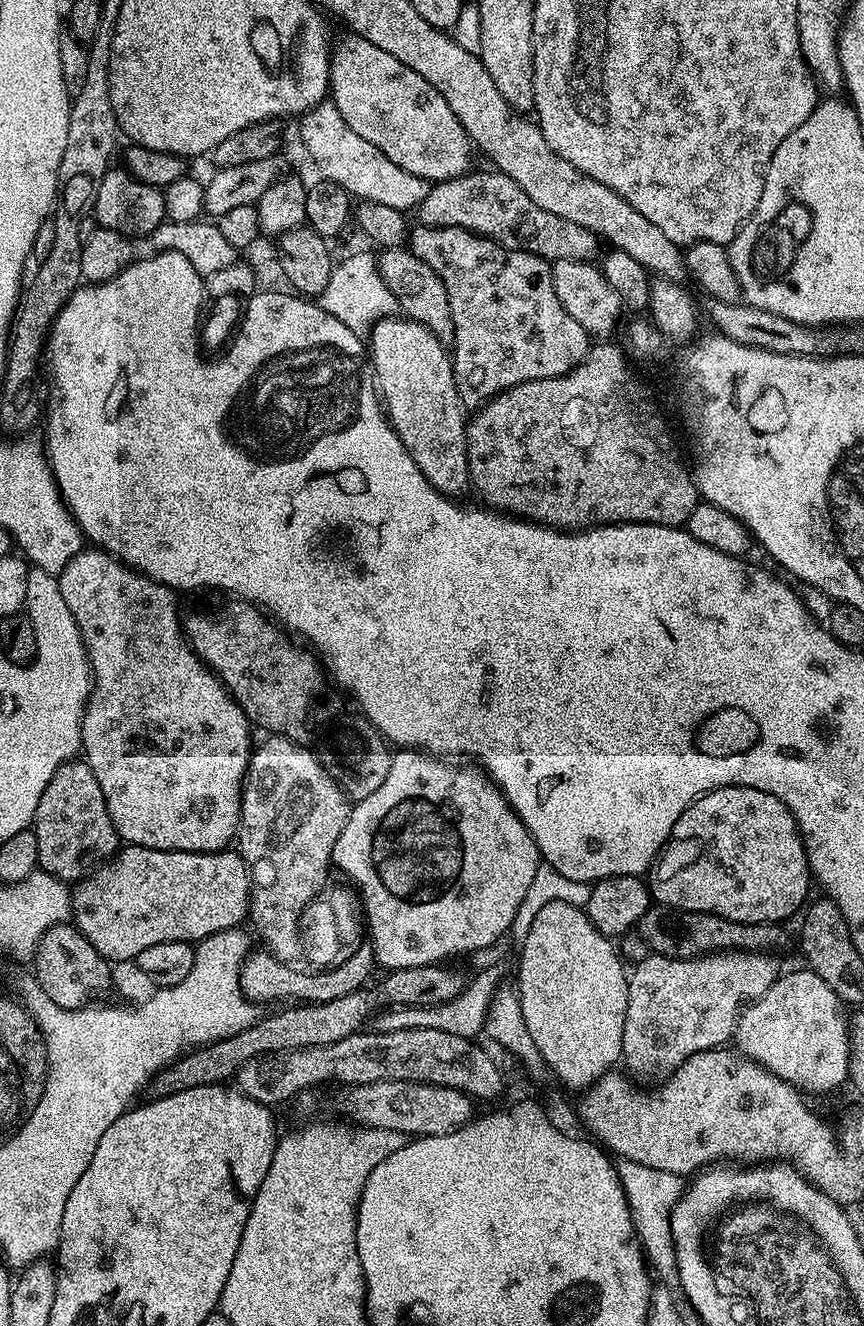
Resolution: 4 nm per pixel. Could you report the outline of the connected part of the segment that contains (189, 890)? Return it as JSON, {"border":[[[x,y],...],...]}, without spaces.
{"border":[[[137,844],[121,847],[111,860],[99,865],[71,889],[72,915],[80,929],[109,962],[135,961],[142,950],[158,946],[158,942],[199,942],[216,932],[240,928],[250,916],[252,882],[239,851],[163,852]]]}

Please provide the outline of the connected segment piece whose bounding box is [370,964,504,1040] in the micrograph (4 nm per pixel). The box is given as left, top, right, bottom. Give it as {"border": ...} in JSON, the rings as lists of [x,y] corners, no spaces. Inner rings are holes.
{"border":[[[492,964],[484,968],[480,973],[469,979],[467,987],[464,988],[458,998],[442,1006],[433,1008],[385,1008],[377,1011],[370,1021],[373,1032],[393,1032],[394,1030],[443,1030],[446,1034],[458,1034],[458,1038],[467,1040],[479,1037],[485,1031],[485,1020],[491,1000],[501,987],[500,979],[504,972],[498,965]]]}

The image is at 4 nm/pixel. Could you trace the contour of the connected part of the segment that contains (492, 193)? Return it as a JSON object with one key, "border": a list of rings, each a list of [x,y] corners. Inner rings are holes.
{"border":[[[469,170],[453,180],[433,183],[420,203],[419,223],[430,228],[461,228],[467,232],[477,232],[479,236],[485,236],[512,252],[529,252],[549,262],[592,262],[597,259],[598,237],[586,226],[566,222],[566,218],[558,218],[558,214],[542,210],[542,206],[537,206],[526,190],[514,182],[514,178],[495,170],[476,171]]]}

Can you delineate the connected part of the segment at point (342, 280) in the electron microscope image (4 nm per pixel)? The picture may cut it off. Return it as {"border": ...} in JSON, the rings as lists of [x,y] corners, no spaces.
{"border":[[[366,252],[354,254],[341,263],[339,261],[333,267],[330,282],[319,296],[318,303],[320,308],[345,323],[361,338],[371,333],[377,321],[395,315],[399,311],[397,299],[390,293],[389,287],[382,282],[375,255],[372,256]]]}

